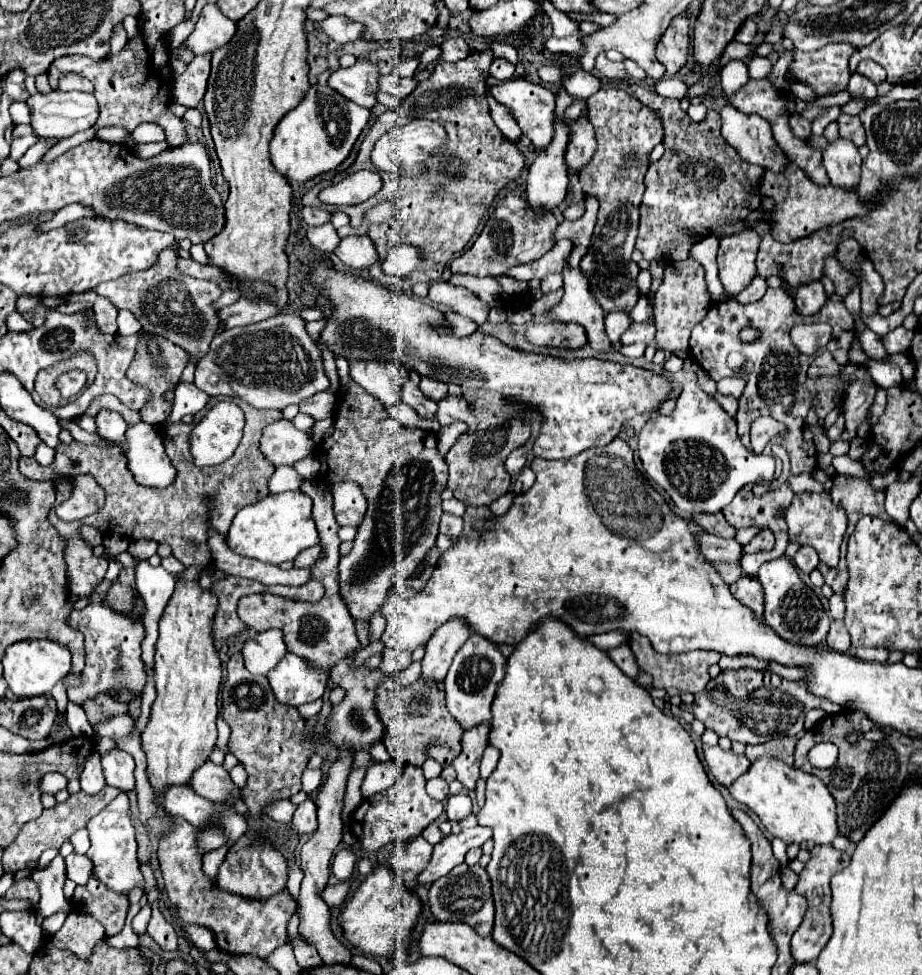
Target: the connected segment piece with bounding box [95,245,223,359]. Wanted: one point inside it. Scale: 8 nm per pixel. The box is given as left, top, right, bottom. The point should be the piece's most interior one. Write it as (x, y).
(166, 302)

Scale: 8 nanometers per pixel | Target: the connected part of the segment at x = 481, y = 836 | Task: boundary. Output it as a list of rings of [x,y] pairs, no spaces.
[[[471,827],[471,829],[463,829],[457,835],[449,835],[445,839],[441,839],[435,847],[433,847],[433,855],[431,855],[431,863],[425,867],[425,871],[419,875],[417,885],[429,885],[433,881],[437,881],[439,877],[447,875],[455,865],[463,863],[465,853],[469,849],[481,847],[489,837],[493,835],[493,831],[489,827]]]

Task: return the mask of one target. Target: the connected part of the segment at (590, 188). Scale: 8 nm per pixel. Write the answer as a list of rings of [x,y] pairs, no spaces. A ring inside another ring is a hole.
[[[617,89],[597,91],[595,95],[591,95],[587,99],[587,105],[591,107],[591,119],[589,121],[595,127],[597,151],[595,151],[591,163],[579,173],[579,183],[581,183],[581,187],[587,195],[597,197],[599,215],[597,215],[597,225],[595,225],[595,233],[593,233],[593,239],[591,239],[589,253],[581,259],[579,267],[589,277],[591,291],[597,297],[597,301],[601,303],[601,307],[605,309],[605,313],[621,311],[621,313],[631,315],[631,311],[633,311],[633,307],[639,299],[639,293],[637,293],[637,287],[635,287],[639,267],[637,267],[637,263],[631,261],[631,253],[633,253],[637,229],[639,229],[639,203],[641,203],[641,197],[643,197],[643,191],[645,191],[643,177],[645,177],[647,167],[649,167],[649,153],[653,151],[653,147],[657,143],[663,141],[663,127],[659,123],[659,117],[651,109],[641,105],[627,91],[617,91]]]

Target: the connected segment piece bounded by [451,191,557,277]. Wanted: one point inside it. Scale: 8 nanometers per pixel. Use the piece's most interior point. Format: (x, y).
(513, 234)

